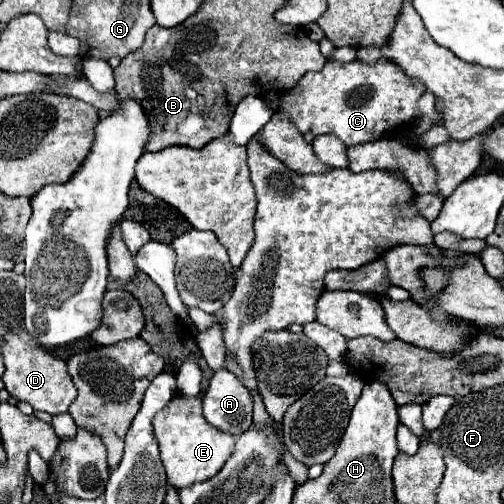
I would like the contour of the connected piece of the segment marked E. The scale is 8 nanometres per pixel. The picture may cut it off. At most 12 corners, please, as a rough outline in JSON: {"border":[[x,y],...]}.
{"border":[[180,392],[152,420],[168,484],[208,480],[234,436]]}

